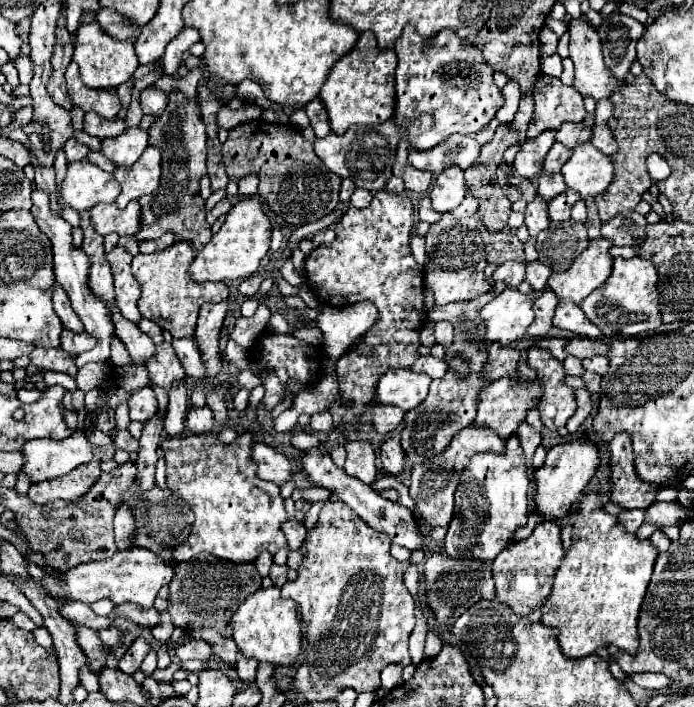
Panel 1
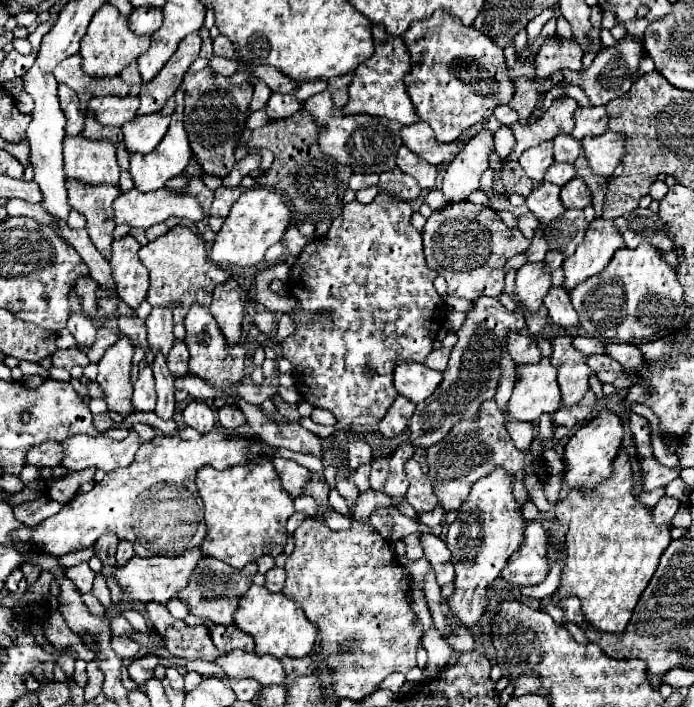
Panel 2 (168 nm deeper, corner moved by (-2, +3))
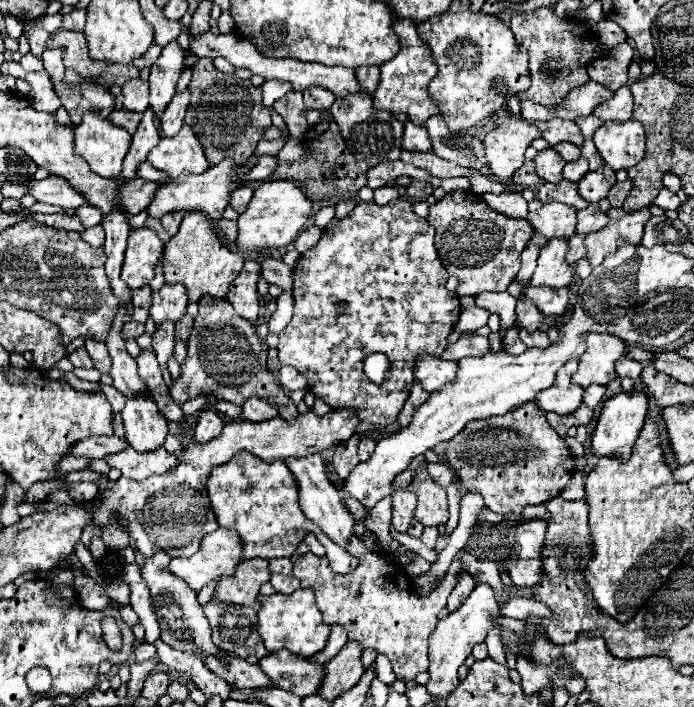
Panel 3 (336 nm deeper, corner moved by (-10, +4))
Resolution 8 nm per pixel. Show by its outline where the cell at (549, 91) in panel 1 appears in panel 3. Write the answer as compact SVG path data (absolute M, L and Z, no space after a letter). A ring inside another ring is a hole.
M554 118L550 122L536 122L536 126L542 130L542 138L546 138L550 146L566 140L566 142L572 142L578 148L582 148L584 138L582 138L582 132L580 132L576 122Z

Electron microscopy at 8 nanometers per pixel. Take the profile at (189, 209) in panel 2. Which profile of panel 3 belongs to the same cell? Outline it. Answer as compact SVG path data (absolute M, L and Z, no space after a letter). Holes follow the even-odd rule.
M256 154L246 160L244 164L238 164L238 162L232 162L232 160L222 160L220 164L216 166L210 166L206 172L202 174L190 174L190 176L184 176L184 178L174 178L170 180L168 184L162 184L156 198L152 200L152 204L148 206L148 214L150 216L156 216L156 218L162 218L164 214L168 212L192 212L192 210L198 210L198 212L204 212L206 216L210 216L212 220L220 220L222 218L222 212L224 208L228 206L230 202L230 194L236 186L242 186L246 182L246 174L258 164L260 158L256 158Z

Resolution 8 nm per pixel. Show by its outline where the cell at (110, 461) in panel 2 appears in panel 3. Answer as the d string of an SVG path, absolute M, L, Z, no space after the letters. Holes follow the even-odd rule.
M128 446L120 454L112 454L104 460L110 468L120 470L122 476L128 476L132 480L144 480L152 474L164 474L178 466L176 456L166 452L166 448L158 448L154 452L136 452Z

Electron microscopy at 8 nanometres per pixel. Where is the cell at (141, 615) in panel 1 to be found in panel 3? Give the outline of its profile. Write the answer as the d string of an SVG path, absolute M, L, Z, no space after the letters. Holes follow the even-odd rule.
M214 656L206 658L204 664L218 674L220 678L224 678L226 682L234 682L238 688L248 688L248 690L262 690L262 688L270 688L276 686L262 670L258 664L248 664L246 660L232 656L230 658L230 666L222 666L222 662L218 662Z

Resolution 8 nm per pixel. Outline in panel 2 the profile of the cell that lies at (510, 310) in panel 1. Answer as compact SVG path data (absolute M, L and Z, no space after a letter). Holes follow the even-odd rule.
M526 263L516 271L514 303L520 317L532 315L542 307L542 297L550 289L550 275L542 271L542 263Z

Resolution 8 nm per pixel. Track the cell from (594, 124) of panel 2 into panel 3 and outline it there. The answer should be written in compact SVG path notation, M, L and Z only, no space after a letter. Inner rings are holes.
M622 86L614 92L612 98L604 100L602 104L596 106L596 110L592 112L594 116L598 116L600 120L618 120L624 122L632 116L632 92L628 86Z

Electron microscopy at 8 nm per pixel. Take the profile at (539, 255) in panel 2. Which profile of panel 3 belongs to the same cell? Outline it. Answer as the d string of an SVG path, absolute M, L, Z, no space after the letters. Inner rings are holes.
M550 202L534 212L528 212L526 220L536 232L544 234L546 238L568 238L576 232L576 214L578 210L574 206Z

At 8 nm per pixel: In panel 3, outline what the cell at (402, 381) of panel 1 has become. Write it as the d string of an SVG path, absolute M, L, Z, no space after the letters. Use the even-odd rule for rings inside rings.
M422 354L416 360L416 368L414 368L414 376L426 392L434 392L446 382L452 382L456 378L456 372L458 372L456 362L444 360L440 356L430 356L430 354Z

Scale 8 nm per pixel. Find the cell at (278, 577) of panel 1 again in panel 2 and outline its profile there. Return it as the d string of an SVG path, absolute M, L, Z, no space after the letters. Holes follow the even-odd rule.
M272 567L268 573L266 573L266 587L270 591L282 591L282 585L284 585L284 569L282 567Z

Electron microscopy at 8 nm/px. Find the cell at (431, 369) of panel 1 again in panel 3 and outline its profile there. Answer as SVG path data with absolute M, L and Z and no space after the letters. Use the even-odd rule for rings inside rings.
M474 334L474 336L460 336L458 342L450 344L442 358L444 360L462 360L466 356L484 356L486 352L490 352L490 346L488 346L488 338L480 336L480 334Z

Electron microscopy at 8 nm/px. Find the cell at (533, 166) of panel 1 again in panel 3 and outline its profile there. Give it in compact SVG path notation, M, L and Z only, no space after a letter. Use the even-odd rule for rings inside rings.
M546 148L546 150L538 152L534 162L536 162L536 172L544 182L556 184L562 180L562 168L566 162L554 148Z

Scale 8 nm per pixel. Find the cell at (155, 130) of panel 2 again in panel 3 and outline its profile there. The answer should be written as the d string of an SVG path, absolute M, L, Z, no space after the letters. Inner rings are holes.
M188 88L172 98L166 112L162 114L162 136L164 138L172 138L178 134L178 130L184 124L184 114L186 114L188 104L190 104L190 90Z

